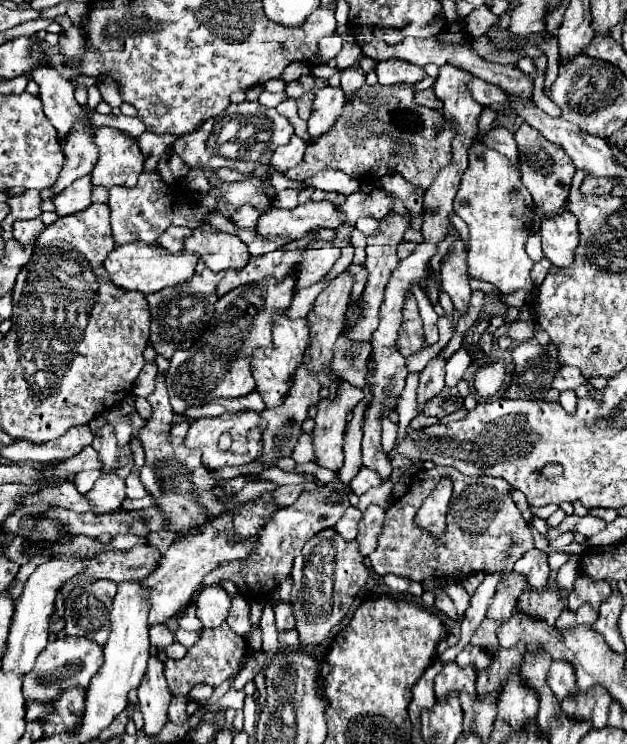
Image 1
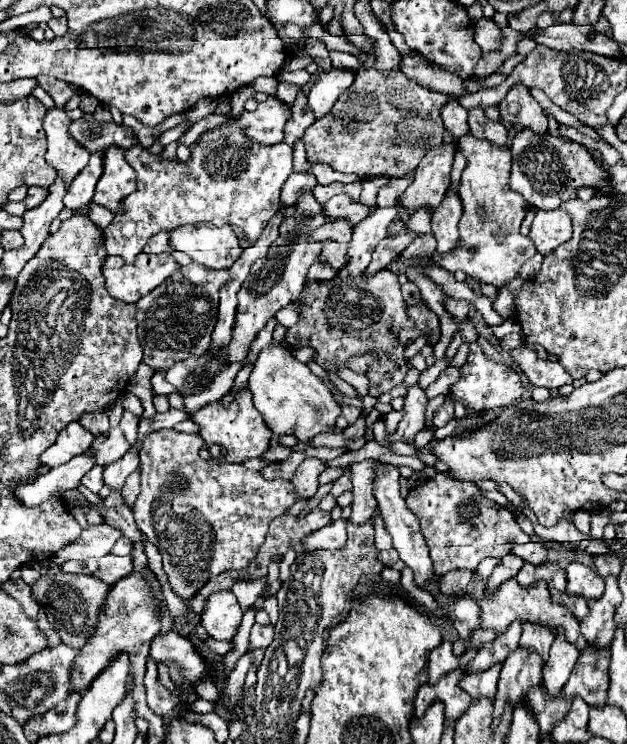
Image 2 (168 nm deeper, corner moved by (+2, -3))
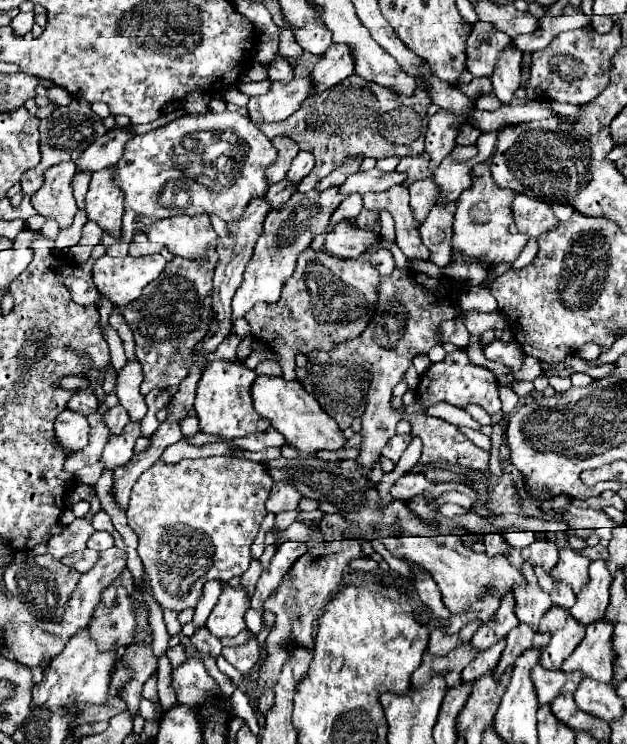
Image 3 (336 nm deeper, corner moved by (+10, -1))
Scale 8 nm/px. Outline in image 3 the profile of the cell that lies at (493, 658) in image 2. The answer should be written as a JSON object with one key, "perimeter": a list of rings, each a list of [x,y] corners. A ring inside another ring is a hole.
{"perimeter":[[[506,593],[502,597],[502,605],[494,613],[494,617],[476,631],[476,637],[474,637],[472,643],[480,651],[484,651],[484,649],[488,649],[488,645],[498,643],[500,639],[504,639],[508,635],[508,631],[520,623],[518,617],[516,617],[516,613],[514,613],[514,605],[516,605],[514,595],[512,593]]]}

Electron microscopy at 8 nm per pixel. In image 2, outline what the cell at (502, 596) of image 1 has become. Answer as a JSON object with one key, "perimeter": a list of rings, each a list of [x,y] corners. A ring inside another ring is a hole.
{"perimeter":[[[510,553],[510,557],[504,557],[504,561],[500,561],[492,573],[492,577],[486,583],[486,591],[494,593],[504,581],[512,579],[518,575],[518,569],[524,565],[524,561],[520,561],[516,555]]]}

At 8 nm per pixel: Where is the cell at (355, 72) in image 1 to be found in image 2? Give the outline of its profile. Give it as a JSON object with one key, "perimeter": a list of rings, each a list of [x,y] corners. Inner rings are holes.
{"perimeter":[[[330,51],[330,59],[332,59],[334,69],[348,69],[348,71],[354,71],[354,73],[358,73],[358,69],[360,69],[358,59],[356,59],[356,57],[352,57],[352,55]]]}

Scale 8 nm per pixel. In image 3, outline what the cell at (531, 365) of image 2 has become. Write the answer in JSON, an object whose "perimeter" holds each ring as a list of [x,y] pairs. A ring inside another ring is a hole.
{"perimeter":[[[494,341],[490,343],[488,347],[484,347],[484,355],[490,359],[490,361],[496,361],[496,363],[502,363],[502,365],[508,365],[512,371],[518,371],[522,367],[522,361],[524,361],[524,353],[522,349],[518,347],[518,343],[504,343],[504,341]]]}

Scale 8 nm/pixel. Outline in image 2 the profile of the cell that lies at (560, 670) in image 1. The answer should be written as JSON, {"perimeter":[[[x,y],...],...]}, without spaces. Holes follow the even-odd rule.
{"perimeter":[[[558,631],[558,637],[550,647],[550,659],[544,665],[544,685],[550,691],[550,695],[558,695],[562,691],[568,677],[572,675],[578,657],[580,653],[576,653],[576,647],[568,645],[568,641],[564,641],[564,637],[560,637]]]}

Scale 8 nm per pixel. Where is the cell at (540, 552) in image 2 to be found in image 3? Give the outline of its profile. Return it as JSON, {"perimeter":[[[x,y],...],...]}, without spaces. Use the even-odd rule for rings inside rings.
{"perimeter":[[[506,531],[504,539],[510,547],[520,547],[520,545],[528,545],[532,543],[536,537],[532,531]]]}

